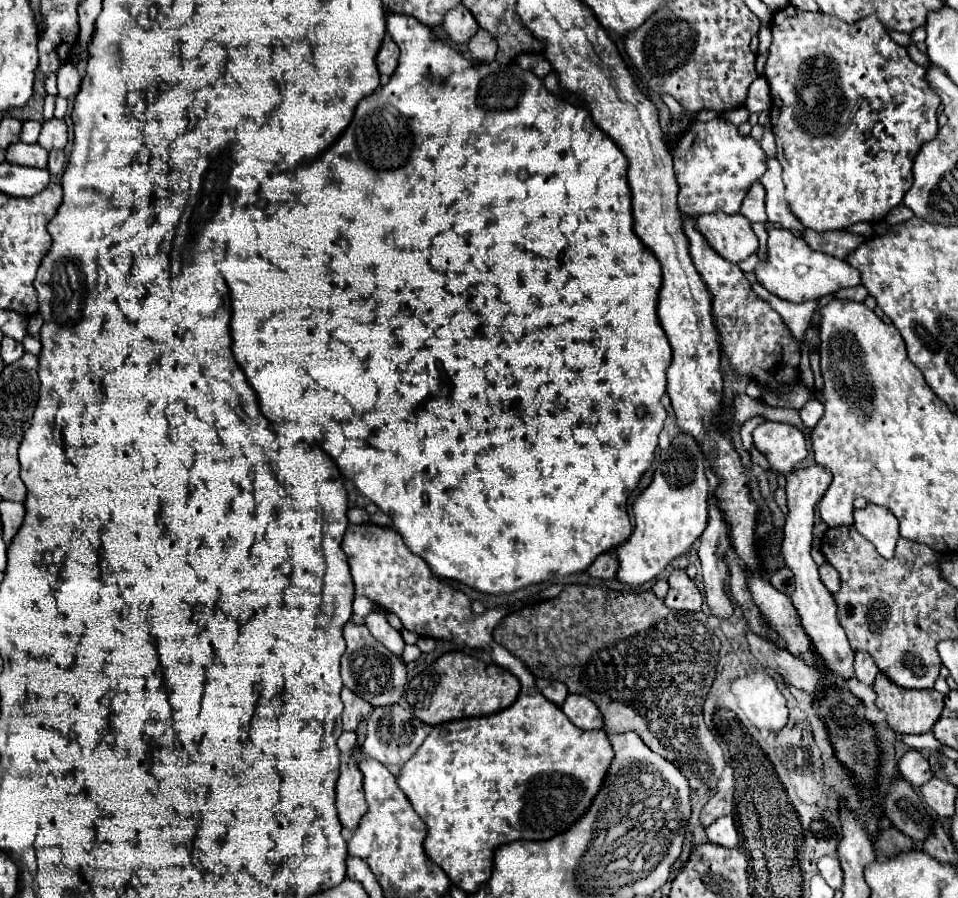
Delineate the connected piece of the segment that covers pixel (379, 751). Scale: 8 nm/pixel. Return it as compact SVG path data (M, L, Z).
M388 705L388 707L376 707L370 717L366 719L366 741L362 745L362 751L374 759L378 759L380 763L384 763L384 767L398 775L400 767L414 755L414 751L422 745L422 741L426 739L426 731L424 731L424 723L420 719L416 719L408 709L404 709L402 705Z

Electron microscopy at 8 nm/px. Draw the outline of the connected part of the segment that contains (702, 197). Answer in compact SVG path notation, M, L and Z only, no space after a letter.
M724 119L692 123L672 147L676 179L680 185L678 207L686 217L702 213L738 213L748 187L766 171L766 155L752 137L740 137L738 129Z

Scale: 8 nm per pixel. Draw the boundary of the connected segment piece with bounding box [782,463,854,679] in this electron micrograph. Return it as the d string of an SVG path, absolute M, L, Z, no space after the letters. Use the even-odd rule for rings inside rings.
M810 465L806 469L798 469L792 471L790 475L786 475L786 495L788 495L788 515L786 515L786 525L784 525L784 543L782 543L782 555L786 559L786 565L790 567L790 571L794 573L794 583L796 583L796 591L792 593L792 603L794 607L800 611L800 619L802 625L806 629L806 633L812 639L812 645L816 649L816 653L820 655L822 663L838 677L842 679L850 679L854 669L852 669L852 661L854 661L854 651L850 649L850 643L846 639L844 629L838 623L836 617L836 603L832 599L832 595L828 593L828 589L822 585L820 577L818 577L818 565L814 563L814 559L810 557L810 549L812 549L812 527L814 527L814 509L816 503L824 497L826 489L830 487L830 471L822 465Z

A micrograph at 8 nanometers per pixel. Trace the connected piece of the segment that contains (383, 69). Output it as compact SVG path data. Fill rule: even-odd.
M386 35L382 41L382 47L376 55L376 65L378 65L378 71L388 77L394 73L394 69L398 65L398 45L392 41L390 35Z

